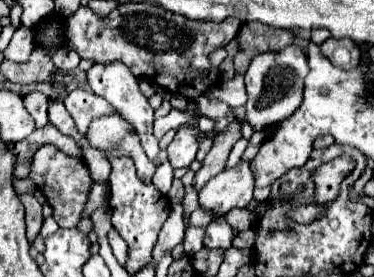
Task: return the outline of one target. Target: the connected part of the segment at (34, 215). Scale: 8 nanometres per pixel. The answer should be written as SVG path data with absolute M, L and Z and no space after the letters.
M20 194L20 202L26 208L26 228L28 228L28 240L34 240L34 236L42 228L42 206L34 198L34 194Z

